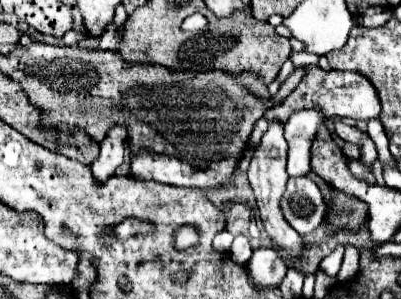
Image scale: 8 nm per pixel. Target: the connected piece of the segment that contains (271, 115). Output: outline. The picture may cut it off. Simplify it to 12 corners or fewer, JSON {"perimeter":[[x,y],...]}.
{"perimeter":[[305,66],[299,86],[255,124],[303,108],[353,120],[379,118],[381,100],[363,74]]}

